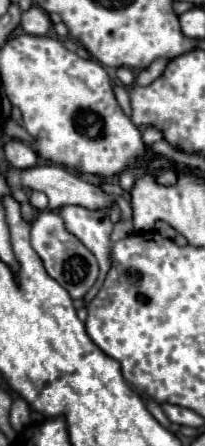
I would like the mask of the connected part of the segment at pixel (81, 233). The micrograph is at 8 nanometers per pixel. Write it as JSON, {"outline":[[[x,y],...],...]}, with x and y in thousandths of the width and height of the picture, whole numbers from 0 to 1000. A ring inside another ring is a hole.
{"outline":[[[327,460],[288,469],[337,522],[356,522],[483,585],[483,626],[410,666],[415,684],[463,668],[541,599],[541,518],[551,500],[512,478]]]}

